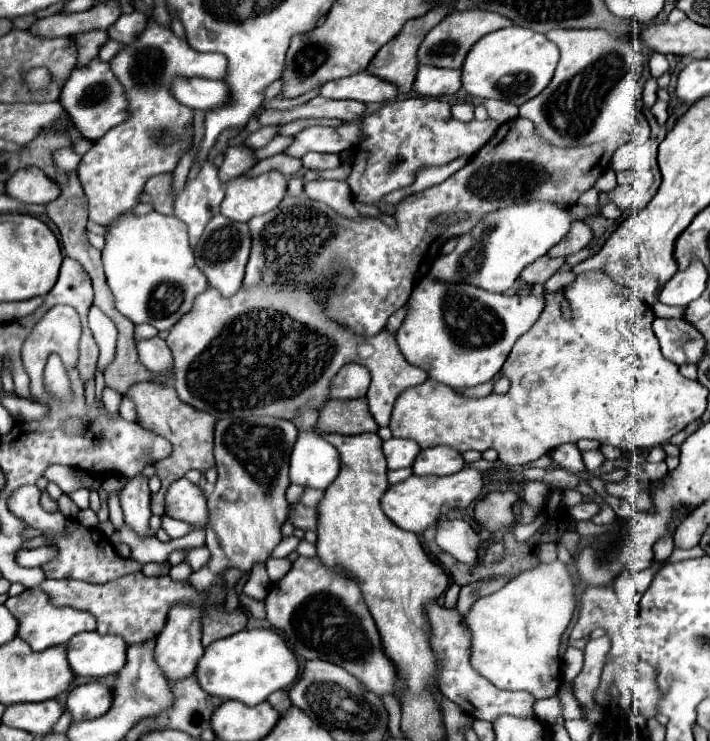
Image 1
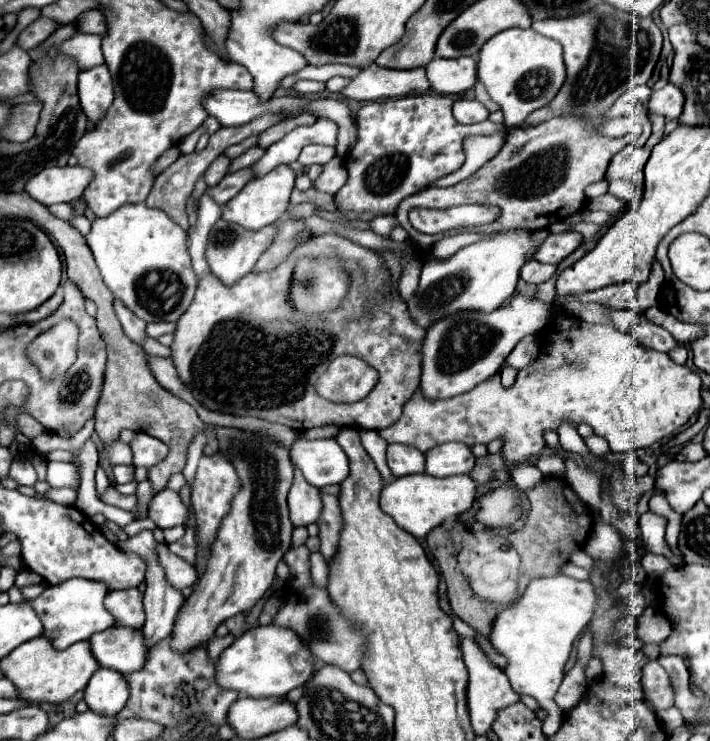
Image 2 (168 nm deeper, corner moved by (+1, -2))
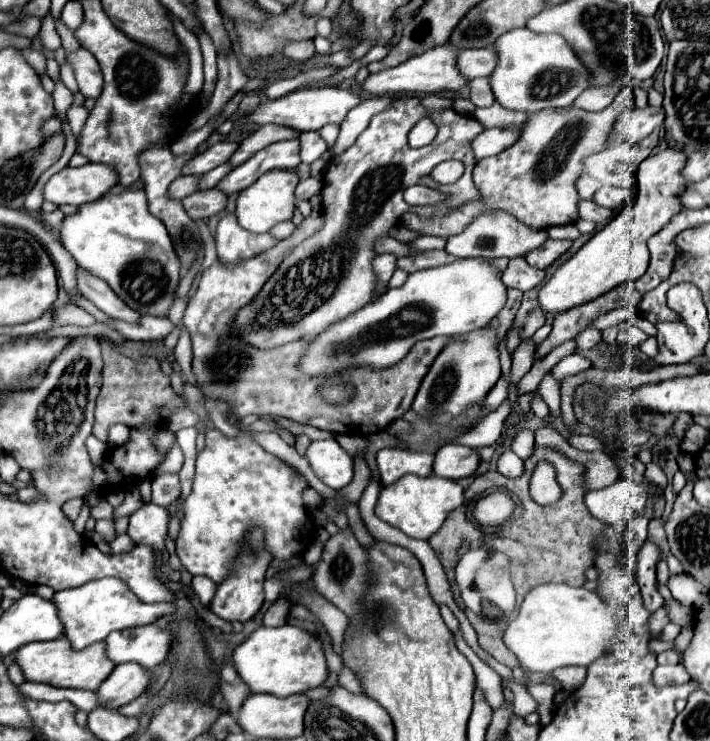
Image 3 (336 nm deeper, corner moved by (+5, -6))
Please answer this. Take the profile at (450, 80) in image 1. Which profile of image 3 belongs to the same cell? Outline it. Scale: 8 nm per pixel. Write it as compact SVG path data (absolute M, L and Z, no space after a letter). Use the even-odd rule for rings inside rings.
M479 48L471 52L459 52L457 56L457 70L469 82L481 76L489 76L495 68L495 54L493 48Z

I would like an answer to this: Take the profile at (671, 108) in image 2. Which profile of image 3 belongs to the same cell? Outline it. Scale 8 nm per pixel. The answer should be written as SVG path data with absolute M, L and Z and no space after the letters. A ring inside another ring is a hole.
M645 106L645 108L629 108L621 114L621 118L615 124L615 132L611 136L611 146L617 144L635 144L643 140L647 134L653 132L653 128L661 126L665 120L663 106Z

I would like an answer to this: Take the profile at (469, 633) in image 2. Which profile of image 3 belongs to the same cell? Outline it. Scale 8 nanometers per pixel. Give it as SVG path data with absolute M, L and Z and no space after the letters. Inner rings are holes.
M505 678L503 684L517 696L517 698L513 700L513 706L515 706L515 712L517 712L519 716L527 716L529 712L535 712L537 702L533 700L533 696L527 692L525 686L521 686L519 682L515 682L515 680L511 680L511 678Z

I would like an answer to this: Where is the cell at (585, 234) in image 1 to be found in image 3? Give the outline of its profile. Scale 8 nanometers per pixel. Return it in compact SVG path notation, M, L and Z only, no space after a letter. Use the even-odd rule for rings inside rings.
M547 240L543 242L539 248L535 248L533 252L529 252L525 256L525 260L535 266L535 268L541 268L545 270L547 266L551 266L561 254L565 254L567 250L571 248L571 240Z

